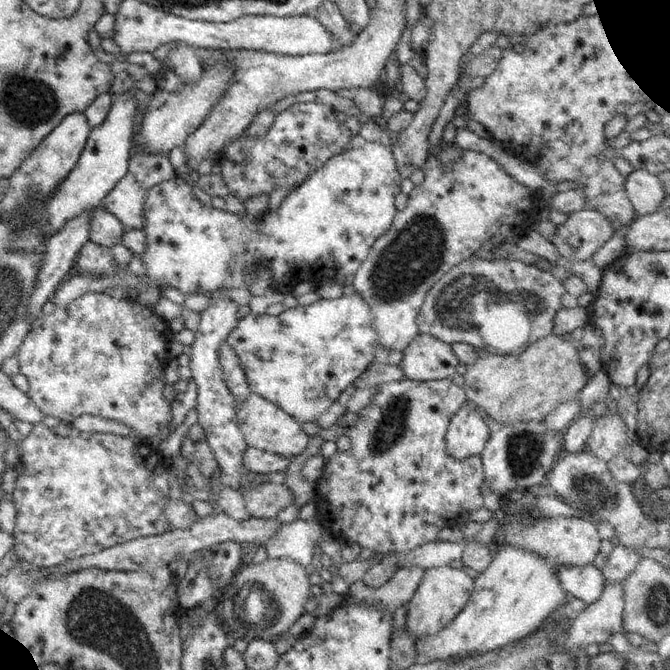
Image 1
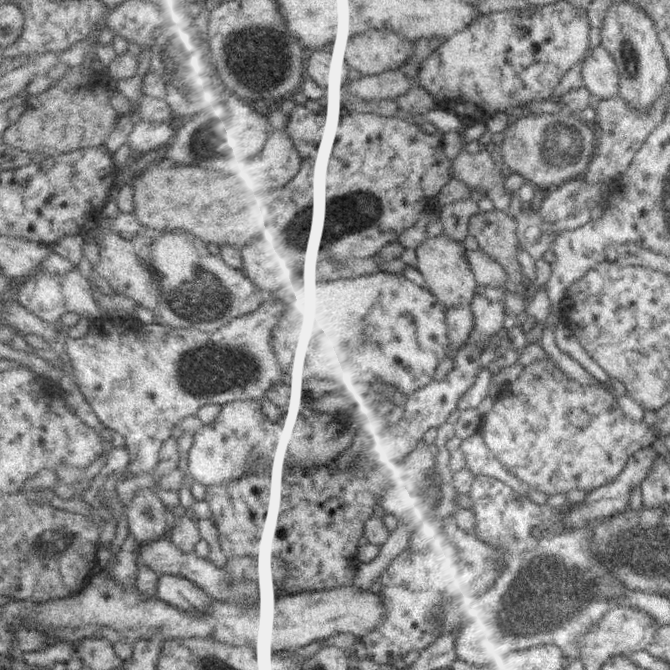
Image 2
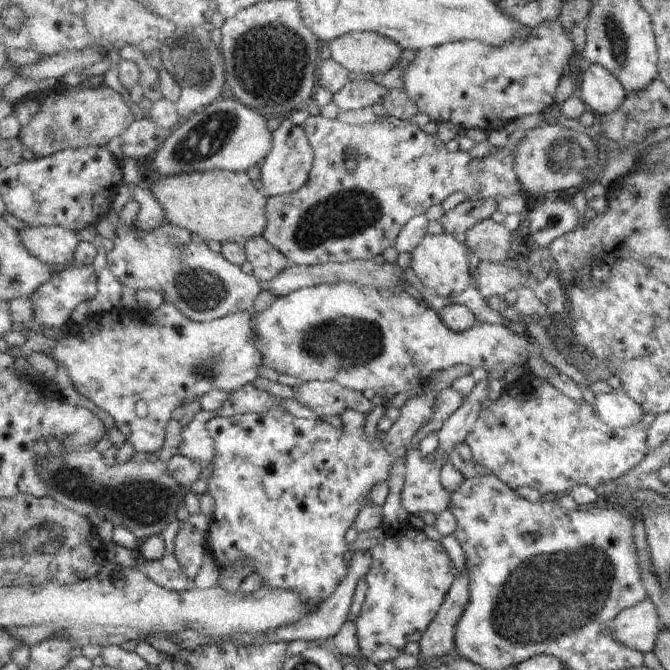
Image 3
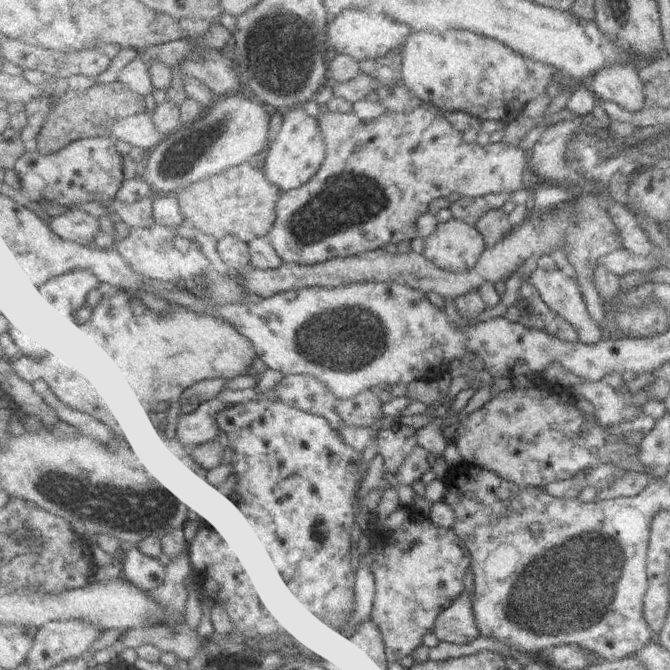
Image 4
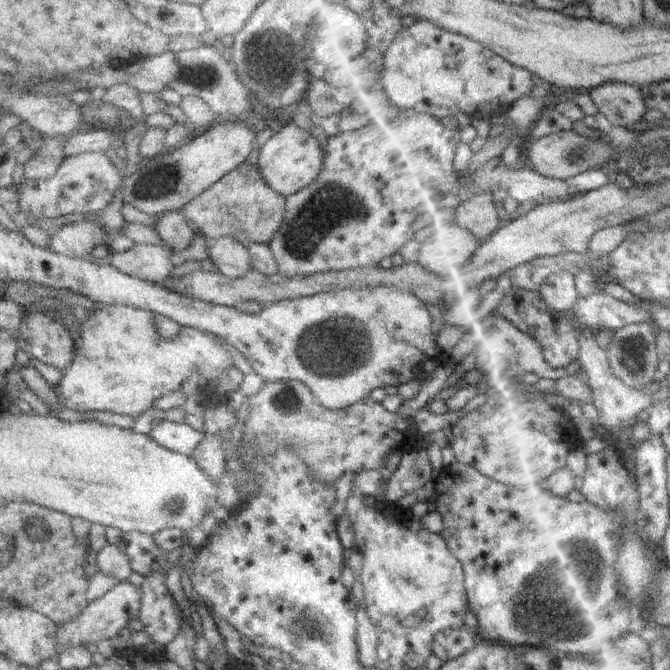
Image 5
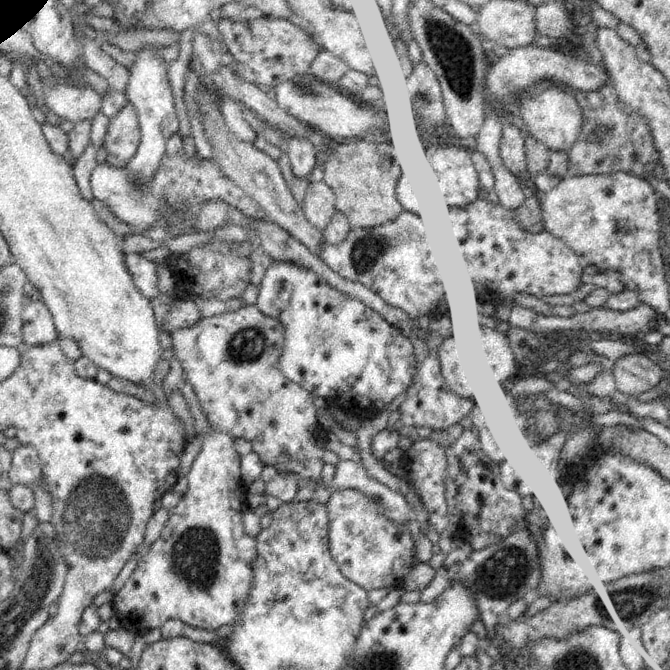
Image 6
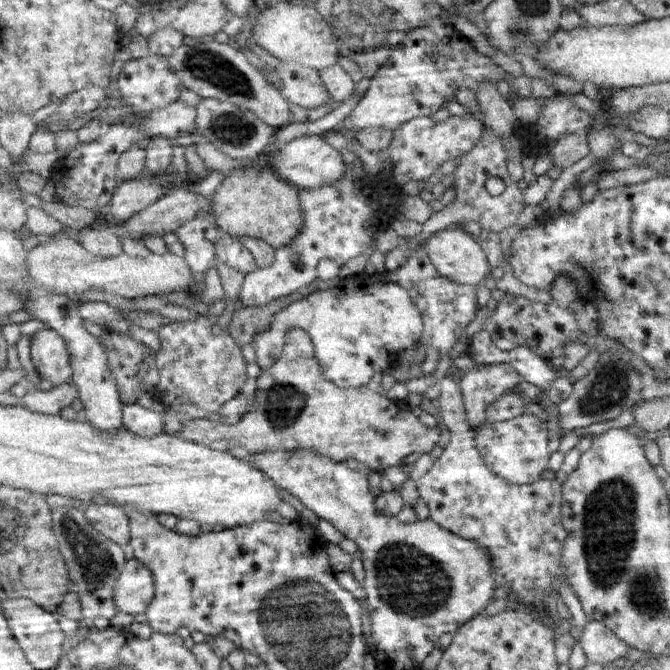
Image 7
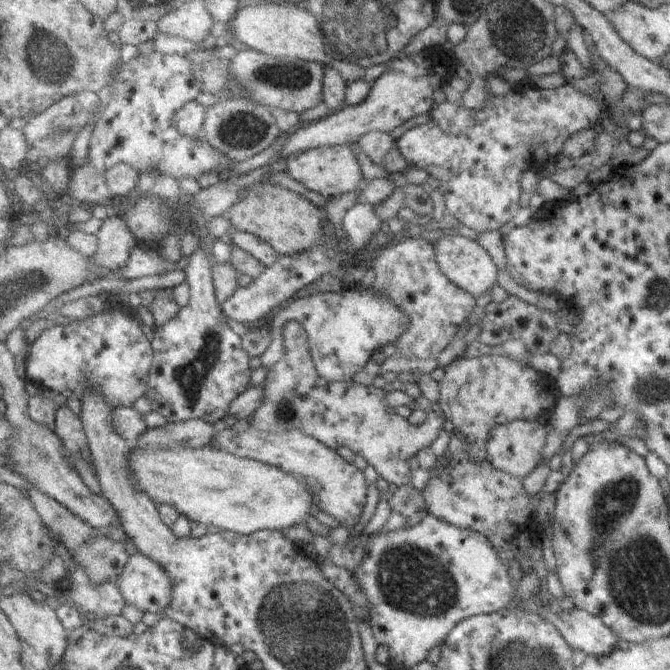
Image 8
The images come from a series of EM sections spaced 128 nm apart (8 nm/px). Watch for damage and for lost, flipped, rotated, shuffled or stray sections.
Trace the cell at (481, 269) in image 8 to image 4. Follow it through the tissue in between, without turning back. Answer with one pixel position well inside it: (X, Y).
(458, 246)

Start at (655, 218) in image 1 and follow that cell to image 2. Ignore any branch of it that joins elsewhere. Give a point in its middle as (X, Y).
(15, 257)

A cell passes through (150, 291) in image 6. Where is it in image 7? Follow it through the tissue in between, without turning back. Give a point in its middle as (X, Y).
(143, 423)

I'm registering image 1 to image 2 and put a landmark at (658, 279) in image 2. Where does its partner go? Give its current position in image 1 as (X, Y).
(92, 545)

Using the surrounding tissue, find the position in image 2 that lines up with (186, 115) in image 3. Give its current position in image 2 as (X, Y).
(179, 120)

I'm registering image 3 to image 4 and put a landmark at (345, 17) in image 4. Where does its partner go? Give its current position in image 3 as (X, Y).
(335, 27)

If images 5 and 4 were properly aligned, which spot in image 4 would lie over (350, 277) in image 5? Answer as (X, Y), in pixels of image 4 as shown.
(354, 267)

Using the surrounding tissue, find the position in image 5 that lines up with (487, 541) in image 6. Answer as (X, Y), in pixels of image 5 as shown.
(590, 353)

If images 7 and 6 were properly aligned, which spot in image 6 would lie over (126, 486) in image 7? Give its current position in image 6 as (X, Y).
(73, 289)

